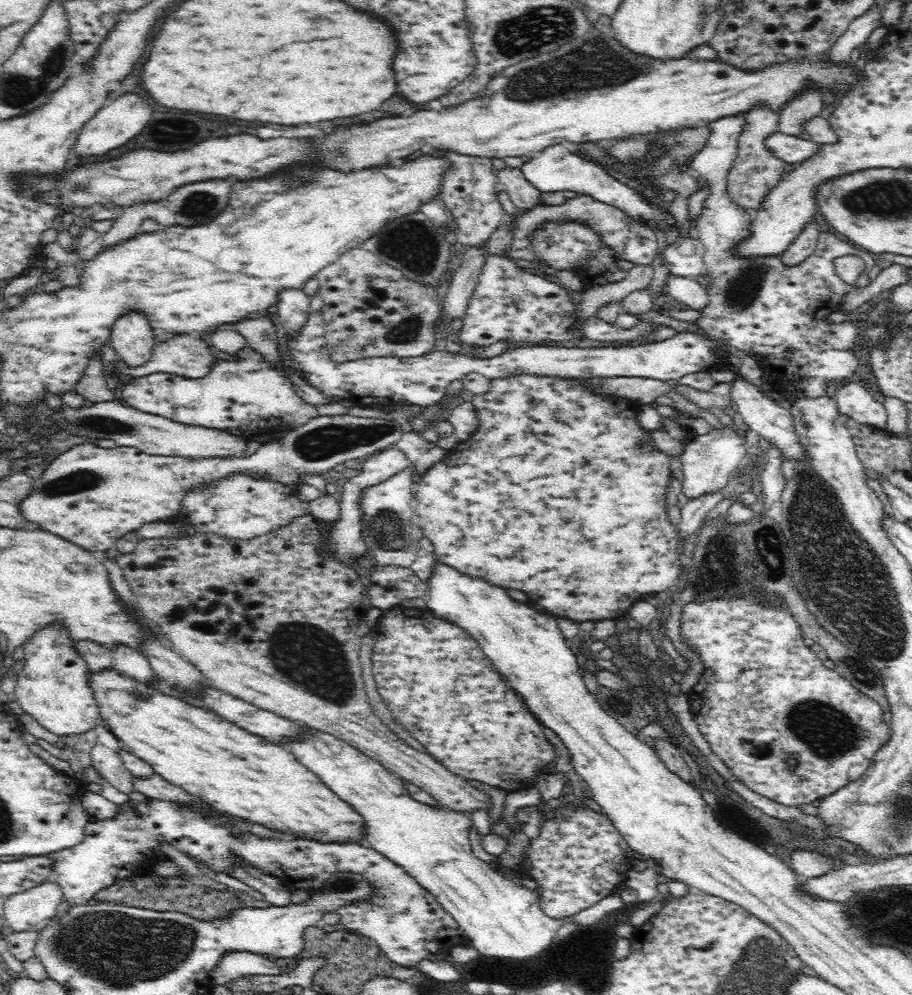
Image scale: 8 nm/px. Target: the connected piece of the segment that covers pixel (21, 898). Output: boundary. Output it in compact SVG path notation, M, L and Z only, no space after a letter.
M50 878L2 895L2 918L14 930L28 931L52 916L62 900L62 889Z

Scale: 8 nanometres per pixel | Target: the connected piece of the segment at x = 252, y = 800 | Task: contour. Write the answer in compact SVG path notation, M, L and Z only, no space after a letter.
M114 669L95 672L91 675L90 685L93 689L93 696L95 697L98 708L101 712L101 722L106 728L108 728L114 736L119 739L120 746L124 750L140 756L142 760L145 760L152 766L152 770L156 770L162 778L174 782L176 786L182 786L186 792L198 796L200 800L208 802L212 808L216 810L222 810L222 812L228 812L232 816L240 816L240 818L246 818L250 822L256 822L256 824L262 824L270 830L278 830L278 832L288 832L292 837L311 839L312 841L322 843L346 843L357 842L363 840L366 836L365 820L360 813L357 813L349 802L346 802L342 798L338 798L316 775L308 770L304 765L296 760L296 757L292 756L292 753L288 752L287 748L280 744L275 744L269 741L266 737L252 734L247 730L238 728L234 723L228 721L225 718L214 714L206 709L202 710L202 707L196 708L196 705L187 703L180 700L178 697L172 695L166 695L164 692L158 692L151 688L150 685L146 685L141 681L136 681L130 677L121 674Z

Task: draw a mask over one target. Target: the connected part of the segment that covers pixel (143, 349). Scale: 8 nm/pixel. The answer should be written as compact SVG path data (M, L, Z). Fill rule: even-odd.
M138 310L120 314L110 326L112 348L130 365L140 365L149 358L152 338L154 330L150 328L148 318Z

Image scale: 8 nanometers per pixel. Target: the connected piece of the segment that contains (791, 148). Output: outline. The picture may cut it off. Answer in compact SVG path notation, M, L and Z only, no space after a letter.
M778 130L768 133L763 137L764 147L769 151L769 154L785 163L800 162L816 146L806 136L783 134Z

